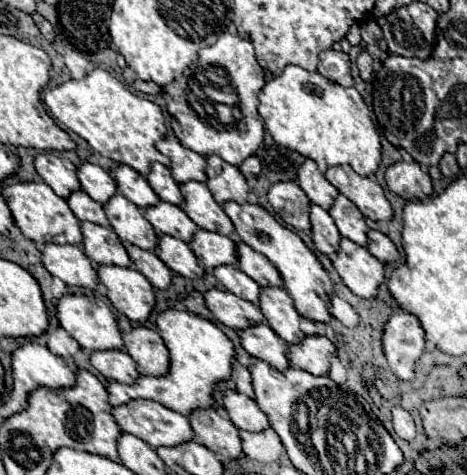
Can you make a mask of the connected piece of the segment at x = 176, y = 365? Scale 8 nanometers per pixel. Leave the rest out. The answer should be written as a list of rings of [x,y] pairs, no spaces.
[[[181,310],[161,312],[157,316],[157,332],[161,334],[171,356],[169,372],[163,376],[139,376],[135,386],[111,380],[107,384],[109,404],[121,406],[135,398],[149,398],[183,416],[189,416],[197,408],[209,408],[213,402],[211,392],[215,382],[231,376],[231,360],[235,356],[231,340],[213,322]]]

